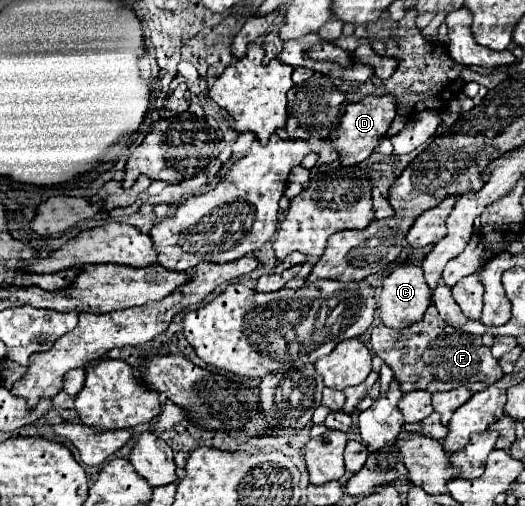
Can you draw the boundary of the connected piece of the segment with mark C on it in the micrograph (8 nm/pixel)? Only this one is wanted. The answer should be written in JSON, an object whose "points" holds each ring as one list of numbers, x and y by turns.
{"points":[[402,265,386,279,380,293,380,319,386,327,404,329,420,321,432,305,432,291,416,265]]}

